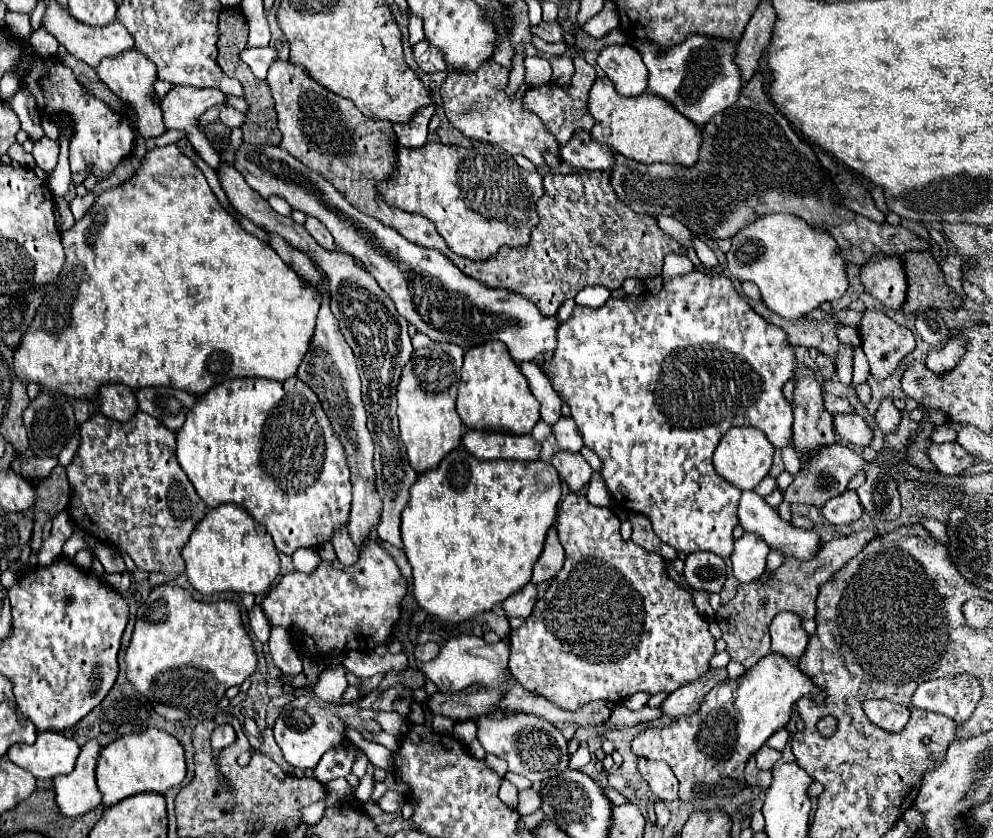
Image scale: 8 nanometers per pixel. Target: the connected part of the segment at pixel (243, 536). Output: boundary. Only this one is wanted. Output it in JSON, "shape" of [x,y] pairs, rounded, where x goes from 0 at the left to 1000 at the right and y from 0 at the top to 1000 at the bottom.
{"shape":[[[235,600],[212,607],[194,631],[182,660],[188,672],[186,684],[200,708],[245,705],[261,710],[269,708],[281,686],[281,662],[273,638],[247,607],[239,607]]]}

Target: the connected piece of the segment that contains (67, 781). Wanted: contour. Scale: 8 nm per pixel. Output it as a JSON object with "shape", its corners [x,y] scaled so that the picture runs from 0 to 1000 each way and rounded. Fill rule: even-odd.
{"shape":[[[88,884],[82,891],[74,922],[59,925],[57,930],[53,930],[57,961],[63,973],[80,975],[102,958],[102,946],[98,944],[96,934],[96,915],[100,899],[100,884]]]}

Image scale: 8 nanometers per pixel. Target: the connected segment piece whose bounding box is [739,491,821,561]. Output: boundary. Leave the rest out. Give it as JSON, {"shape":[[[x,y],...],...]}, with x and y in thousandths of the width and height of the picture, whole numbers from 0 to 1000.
{"shape":[[[750,586],[748,593],[746,593],[746,600],[744,600],[744,624],[748,626],[750,634],[758,634],[758,636],[766,638],[768,646],[776,655],[784,658],[791,665],[799,665],[799,667],[805,667],[805,669],[815,669],[815,667],[819,667],[825,660],[827,641],[825,641],[825,636],[821,631],[803,631],[803,629],[799,629],[799,624],[789,622],[784,617],[784,612],[778,605],[774,605],[770,600],[770,595],[764,593],[758,586]]]}

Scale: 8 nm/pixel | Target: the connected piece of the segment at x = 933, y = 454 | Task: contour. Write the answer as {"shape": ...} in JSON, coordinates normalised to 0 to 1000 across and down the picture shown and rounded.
{"shape":[[[964,526],[948,529],[948,531],[940,529],[936,533],[936,548],[938,548],[940,557],[952,567],[970,567],[970,562],[976,560],[978,555],[982,555],[982,550],[984,550],[982,543],[978,543]]]}

